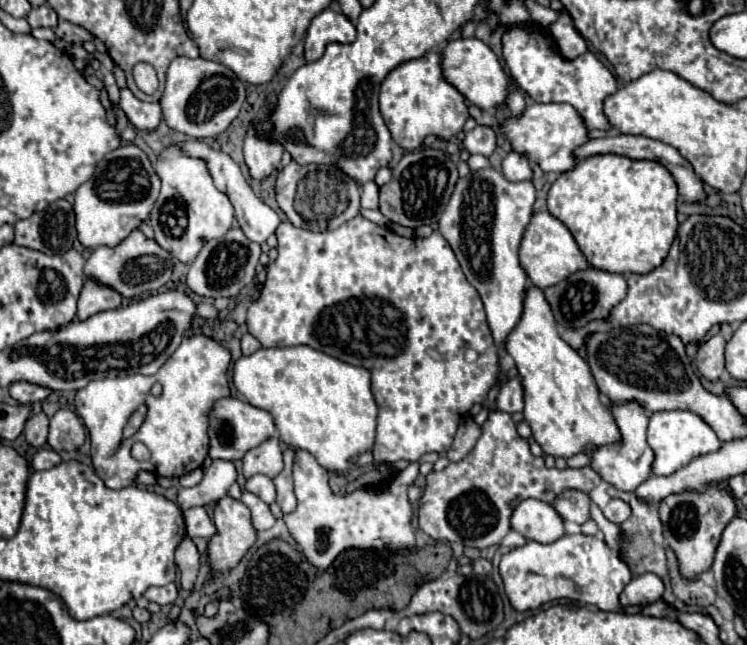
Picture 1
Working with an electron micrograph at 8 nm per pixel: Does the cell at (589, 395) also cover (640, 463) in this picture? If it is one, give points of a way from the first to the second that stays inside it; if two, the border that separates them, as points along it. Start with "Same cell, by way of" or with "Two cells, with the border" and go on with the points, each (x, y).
Two cells, with the border (589, 453), (594, 447), (616, 442), (620, 438), (618, 426), (615, 424), (607, 401)

